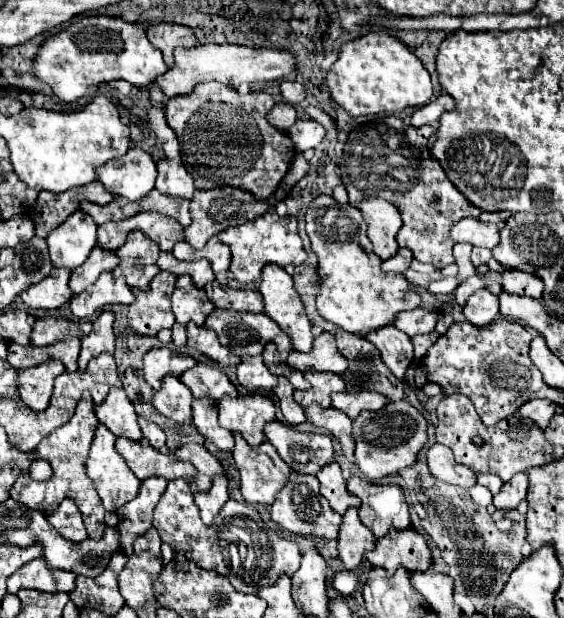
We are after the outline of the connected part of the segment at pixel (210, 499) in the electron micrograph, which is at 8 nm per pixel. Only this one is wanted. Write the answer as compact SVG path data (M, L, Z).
M215 475L209 491L195 491L193 495L195 495L195 505L201 511L203 523L205 525L213 525L215 515L221 511L221 507L229 499L229 493L227 493L227 477L225 475Z

